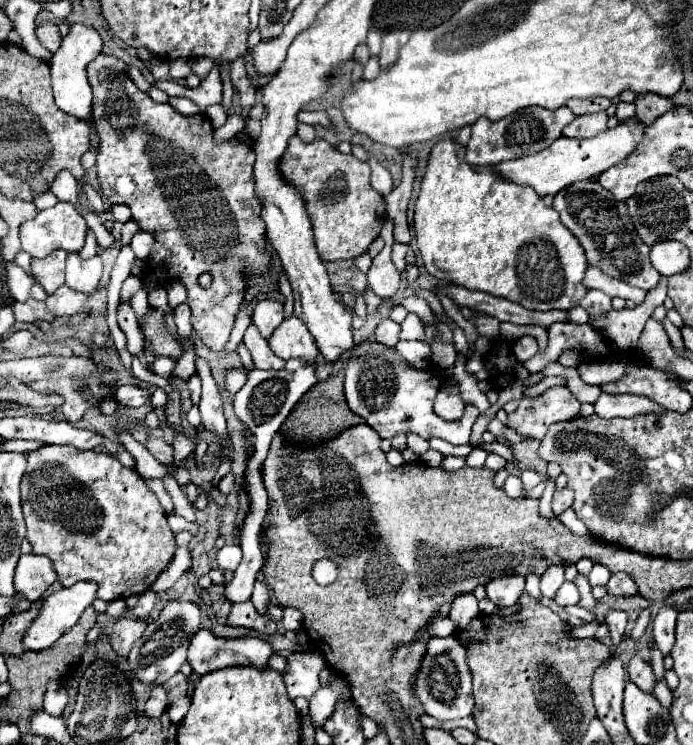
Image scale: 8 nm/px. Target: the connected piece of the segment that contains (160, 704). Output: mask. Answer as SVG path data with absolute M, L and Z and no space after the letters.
M153 684L151 696L149 696L149 700L145 704L145 710L143 710L143 716L159 720L165 710L167 710L167 692L163 690L163 686Z

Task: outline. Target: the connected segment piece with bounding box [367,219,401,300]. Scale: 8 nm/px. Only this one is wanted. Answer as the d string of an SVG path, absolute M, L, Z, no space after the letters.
M385 220L380 237L385 241L385 248L381 250L379 256L373 258L373 264L367 272L367 280L369 280L371 290L379 298L389 300L399 290L399 284L401 284L401 274L395 270L395 266L391 262L391 251L394 243L392 220Z

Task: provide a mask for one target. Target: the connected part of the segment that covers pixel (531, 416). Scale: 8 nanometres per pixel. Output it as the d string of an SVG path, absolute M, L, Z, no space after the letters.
M567 386L549 388L539 398L523 398L517 412L509 414L509 426L533 440L541 440L555 422L573 420L579 414L579 402Z

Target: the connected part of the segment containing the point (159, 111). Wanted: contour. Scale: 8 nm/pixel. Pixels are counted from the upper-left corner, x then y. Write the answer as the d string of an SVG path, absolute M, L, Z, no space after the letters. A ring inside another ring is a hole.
M105 54L97 56L97 60L93 60L89 64L89 82L91 82L91 88L93 88L93 118L95 118L97 134L99 134L99 140L101 140L101 152L97 156L97 168L99 168L99 184L101 184L103 196L109 202L113 202L113 204L125 204L125 206L129 206L131 208L131 220L135 220L143 232L153 232L155 234L155 242L159 242L161 246L165 246L171 252L171 260L169 262L157 264L157 266L149 264L143 270L143 278L147 274L147 278L151 282L157 282L157 284L161 284L165 280L179 280L187 288L187 304L191 308L191 326L193 326L193 330L199 334L199 338L203 340L205 346L209 346L211 350L223 350L223 346L229 340L235 316L239 312L239 304L245 298L245 290L247 290L245 276L247 274L265 274L265 272L269 272L271 260L273 260L271 252L267 250L265 222L261 220L261 200L257 198L257 192L255 192L255 178L253 178L255 152L253 152L253 140L251 138L241 138L239 140L237 136L229 138L229 140L213 140L213 126L211 126L209 118L205 118L203 114L185 118L179 112L175 112L169 104L157 104L157 102L153 102L147 92L141 92L141 90L135 88L135 84L131 82L131 78L125 74L125 68L127 68L125 62L121 62L119 58L113 58L113 56L105 56ZM201 274L211 274L213 276L211 288L201 288L199 286L197 278Z

